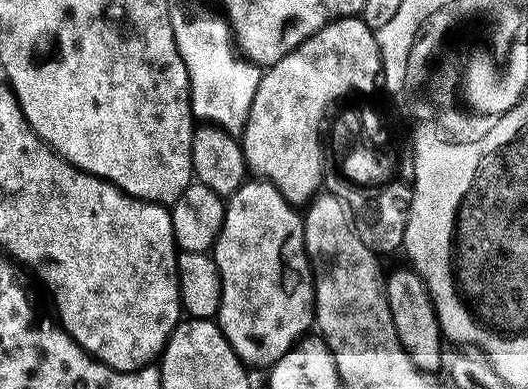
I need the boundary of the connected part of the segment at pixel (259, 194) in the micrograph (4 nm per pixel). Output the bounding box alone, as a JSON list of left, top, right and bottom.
[212,181,316,369]

